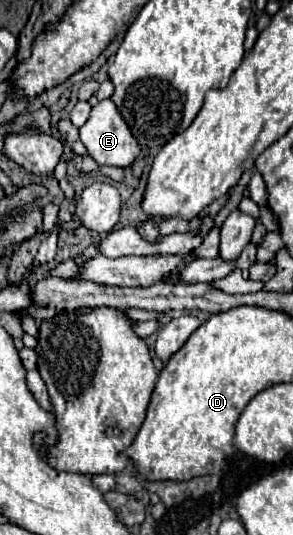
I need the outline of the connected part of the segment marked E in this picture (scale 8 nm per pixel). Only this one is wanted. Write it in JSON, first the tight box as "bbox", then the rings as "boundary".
{"bbox":[79,100,141,168],"boundary":[[[101,100],[101,102],[91,110],[89,120],[79,128],[79,136],[81,136],[81,142],[85,144],[89,156],[91,156],[93,160],[97,160],[99,164],[105,164],[105,166],[127,168],[127,166],[131,166],[131,164],[137,160],[137,156],[141,154],[139,142],[135,142],[135,136],[131,134],[127,122],[123,122],[117,106],[115,106],[111,100]]]}

